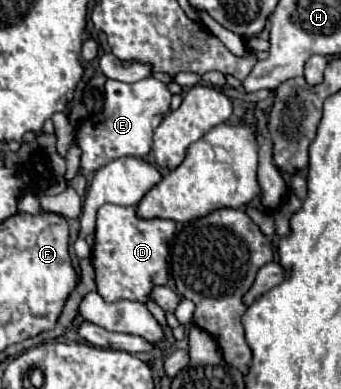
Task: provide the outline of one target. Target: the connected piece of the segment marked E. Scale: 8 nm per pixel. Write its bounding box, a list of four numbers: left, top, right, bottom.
[74,77,172,175]

